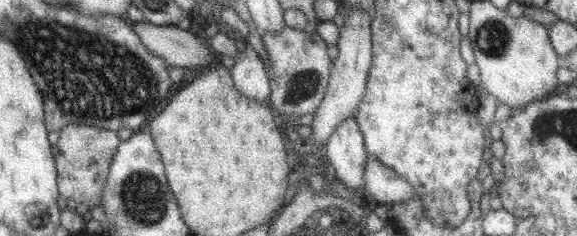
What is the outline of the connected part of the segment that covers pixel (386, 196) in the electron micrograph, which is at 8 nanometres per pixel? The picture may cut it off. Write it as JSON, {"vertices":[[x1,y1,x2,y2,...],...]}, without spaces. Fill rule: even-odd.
{"vertices":[[366,156,364,167,364,185,362,189,371,204,394,205,406,203,414,197,414,190,392,170,381,166,374,159]]}

